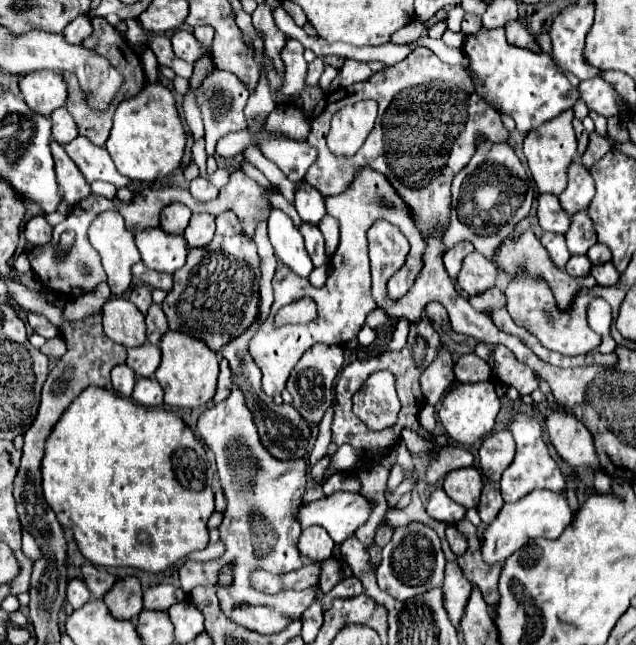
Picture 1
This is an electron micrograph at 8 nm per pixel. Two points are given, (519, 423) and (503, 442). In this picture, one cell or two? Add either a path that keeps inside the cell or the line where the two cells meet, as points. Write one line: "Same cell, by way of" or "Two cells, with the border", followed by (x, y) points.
Two cells, with the border (498, 484), (504, 470), (514, 461), (517, 448), (512, 433), (507, 429)

